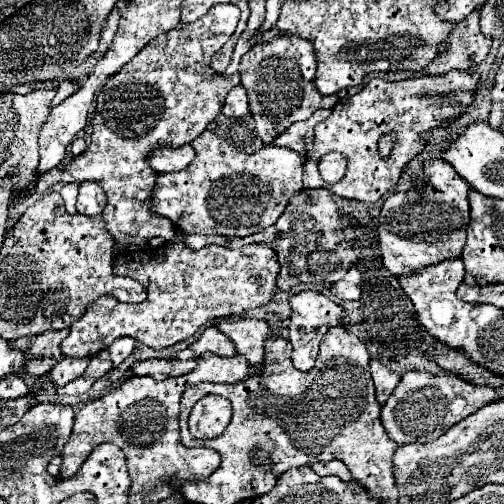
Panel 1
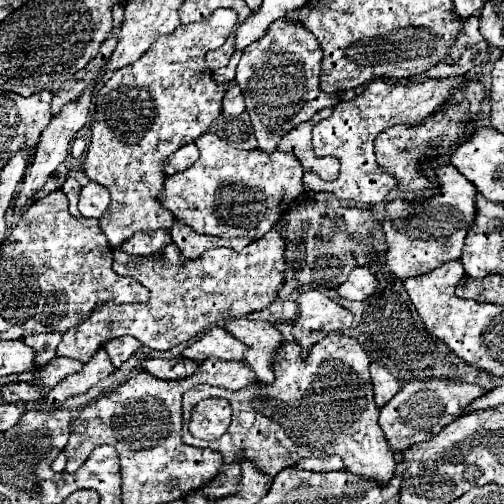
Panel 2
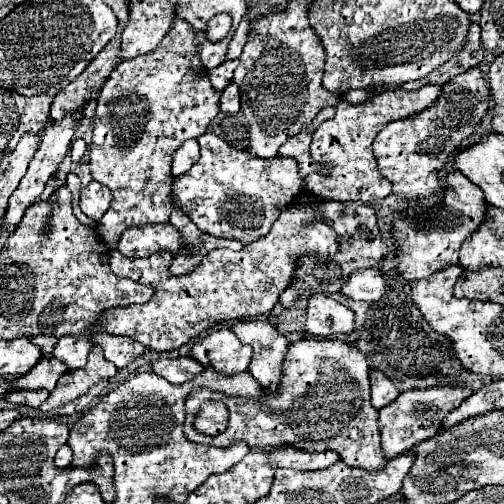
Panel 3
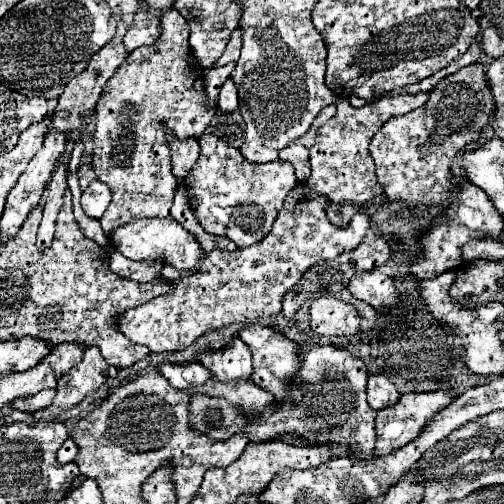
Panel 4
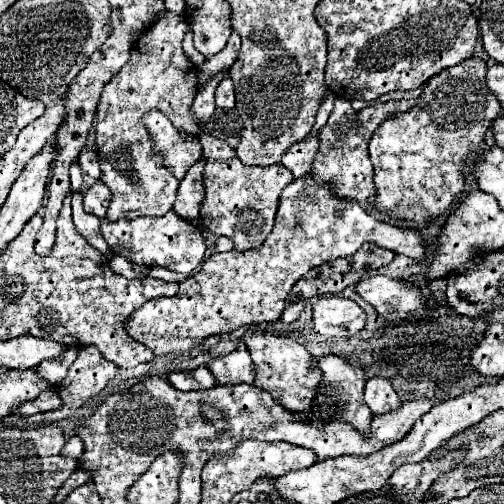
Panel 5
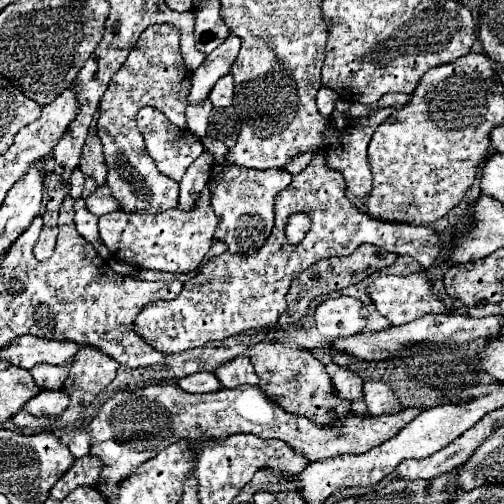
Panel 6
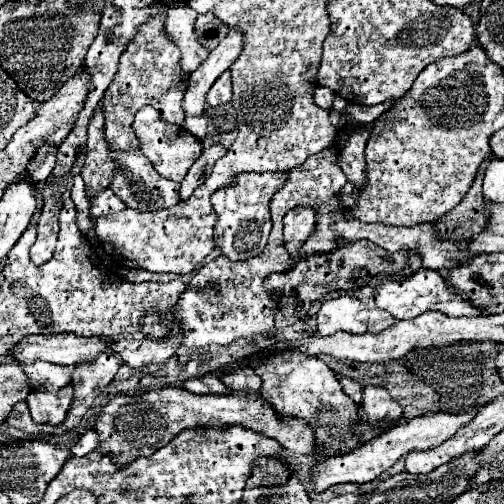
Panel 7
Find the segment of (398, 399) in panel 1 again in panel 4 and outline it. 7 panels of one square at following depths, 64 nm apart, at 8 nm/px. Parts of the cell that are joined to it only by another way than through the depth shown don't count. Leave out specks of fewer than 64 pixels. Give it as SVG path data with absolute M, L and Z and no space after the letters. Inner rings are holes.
M444 392L402 394L398 404L378 412L378 416L376 416L376 446L372 452L382 456L382 454L388 454L392 450L408 444L408 440L412 440L412 436L416 436L416 432L420 432L420 428L424 428L424 420L428 420L428 416L434 416L434 412L448 406L452 400L454 400L454 396L444 394Z

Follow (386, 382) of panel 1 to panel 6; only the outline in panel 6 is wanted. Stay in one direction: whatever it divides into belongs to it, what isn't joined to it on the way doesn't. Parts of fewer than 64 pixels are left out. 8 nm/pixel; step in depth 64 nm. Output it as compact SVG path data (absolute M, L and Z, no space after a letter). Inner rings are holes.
M366 382L364 384L364 402L370 416L398 414L402 410L398 398L384 382Z

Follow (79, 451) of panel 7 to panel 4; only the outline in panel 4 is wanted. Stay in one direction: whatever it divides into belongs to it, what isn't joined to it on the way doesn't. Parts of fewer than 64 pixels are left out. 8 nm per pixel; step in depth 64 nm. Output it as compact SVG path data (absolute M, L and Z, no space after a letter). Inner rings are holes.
M68 438L62 444L62 448L58 450L58 460L60 462L72 462L76 456L78 456L78 446L76 446L76 442L72 438Z

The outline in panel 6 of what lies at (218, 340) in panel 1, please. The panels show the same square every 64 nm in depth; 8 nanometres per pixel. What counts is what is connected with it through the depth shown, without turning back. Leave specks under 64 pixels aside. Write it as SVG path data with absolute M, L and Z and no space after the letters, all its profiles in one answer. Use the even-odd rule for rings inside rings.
M246 354L238 356L232 362L222 364L220 368L216 368L216 378L222 382L224 388L238 388L242 384L258 384L258 376L254 374L254 368L248 360Z

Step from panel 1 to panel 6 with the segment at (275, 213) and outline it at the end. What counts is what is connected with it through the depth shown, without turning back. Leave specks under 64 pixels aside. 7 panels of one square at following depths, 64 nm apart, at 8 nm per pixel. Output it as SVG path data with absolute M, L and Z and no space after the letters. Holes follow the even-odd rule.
M202 138L202 144L208 152L214 154L214 158L224 158L224 154L228 152L228 148L220 142L220 140L212 140L212 138ZM224 168L222 176L212 188L212 208L220 216L214 238L228 246L232 254L254 254L266 242L274 226L274 198L290 184L292 176L284 168L276 170L250 170L250 168Z

